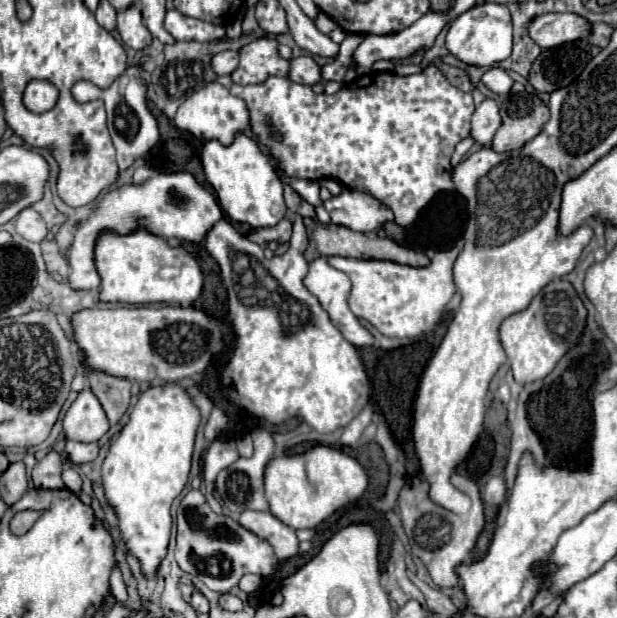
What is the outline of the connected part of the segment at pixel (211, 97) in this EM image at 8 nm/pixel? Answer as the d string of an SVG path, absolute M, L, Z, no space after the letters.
M208 82L204 88L200 88L198 92L194 92L176 112L174 116L174 124L180 128L180 130L188 130L192 132L196 138L200 140L210 140L210 138L216 138L220 140L222 144L230 144L232 138L234 138L234 132L238 130L244 130L248 136L254 138L254 134L250 132L250 126L248 126L248 110L246 110L246 104L232 96L228 88L224 88L222 84L218 82Z

